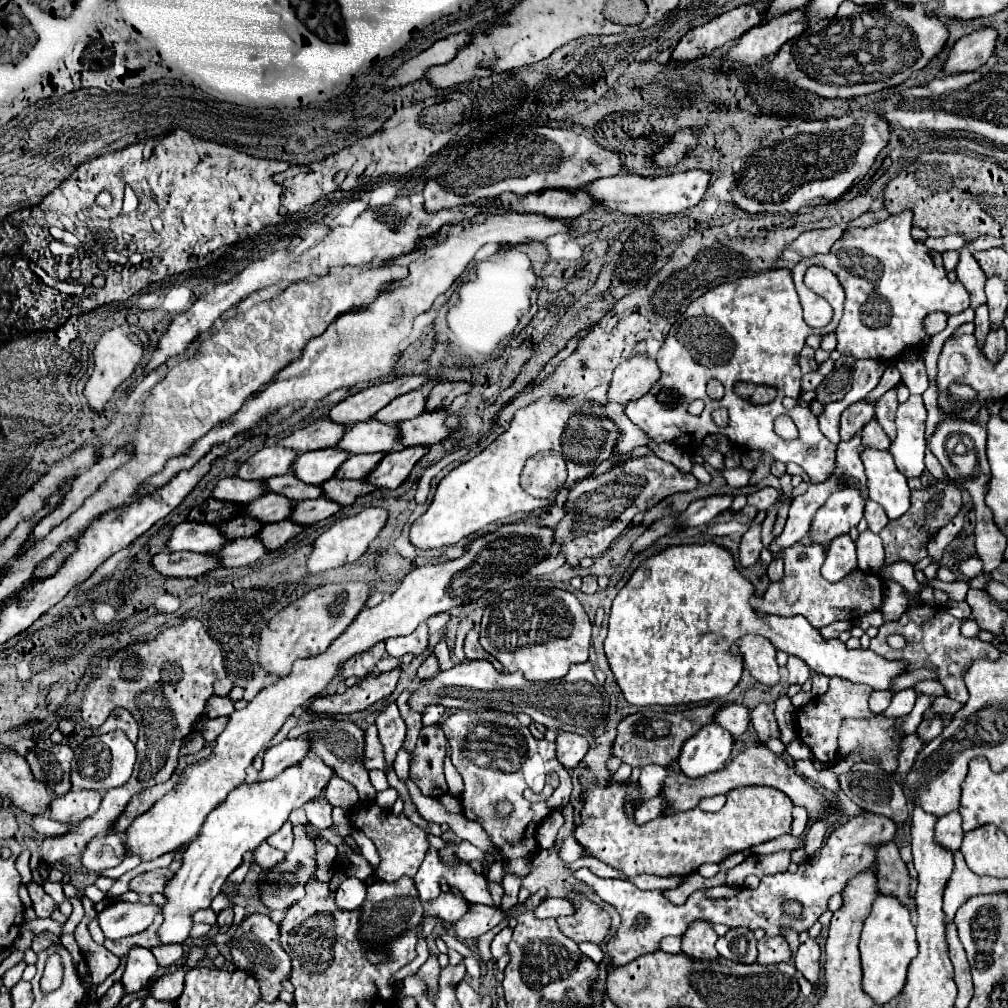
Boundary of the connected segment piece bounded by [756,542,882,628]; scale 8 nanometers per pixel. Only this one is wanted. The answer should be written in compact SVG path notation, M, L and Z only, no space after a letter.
M794 544L782 552L784 558L784 576L778 582L770 582L768 590L762 596L760 606L756 608L758 616L774 614L774 616L806 616L814 628L824 628L838 620L856 620L868 612L882 608L882 580L878 576L868 576L860 570L852 576L846 576L838 584L832 584L822 578L820 566L824 564L824 548L818 544Z

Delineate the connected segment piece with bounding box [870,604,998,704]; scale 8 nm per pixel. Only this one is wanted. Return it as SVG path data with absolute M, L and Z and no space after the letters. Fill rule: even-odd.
M922 604L918 608L912 608L908 610L902 620L898 624L884 624L880 626L880 632L876 638L872 638L870 642L870 650L880 654L880 656L886 656L888 660L906 660L910 664L910 670L914 668L934 668L934 672L938 672L938 678L940 682L944 684L946 692L950 698L966 704L968 700L968 690L966 690L966 684L964 684L964 672L968 670L968 666L978 658L984 658L984 660L996 660L998 658L998 650L990 644L990 642L982 642L978 638L964 638L960 634L960 620L950 616L946 612L946 608L942 606L928 606L928 604ZM888 634L902 634L906 638L906 648L904 650L892 650L888 644L886 644L886 636Z

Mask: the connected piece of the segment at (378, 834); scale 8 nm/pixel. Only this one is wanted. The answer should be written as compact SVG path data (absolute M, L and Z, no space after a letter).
M374 800L372 802L362 802L350 810L350 822L354 828L362 830L378 848L378 854L382 858L380 862L380 880L386 882L396 882L400 876L414 876L424 860L424 854L428 852L428 834L416 826L404 812L400 816L392 814L392 810L386 810L378 806Z

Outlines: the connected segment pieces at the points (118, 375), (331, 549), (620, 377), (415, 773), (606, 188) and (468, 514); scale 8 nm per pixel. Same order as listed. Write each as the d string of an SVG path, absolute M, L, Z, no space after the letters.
M118 326L118 328L110 330L110 332L106 332L106 334L100 338L100 342L96 344L96 350L94 350L96 366L94 366L94 372L92 372L90 380L86 382L86 388L84 388L84 394L86 394L86 398L88 398L90 406L92 406L92 410L96 410L96 412L102 412L102 410L104 410L104 404L114 396L114 390L116 390L124 380L128 380L128 378L134 374L136 366L138 366L140 360L142 360L142 354L144 354L144 352L138 350L138 346L134 346L134 344L128 340L128 336L126 336L128 332L134 332L134 334L144 342L144 348L148 348L148 334L142 332L142 330L136 328L136 326Z
M366 508L358 516L336 520L326 532L322 532L314 540L312 554L308 556L308 562L306 562L308 574L314 576L314 574L320 574L324 570L338 568L338 566L344 566L344 564L350 564L350 562L358 560L366 552L366 548L370 546L370 542L378 536L380 528L386 524L386 518L388 518L386 510L382 510L382 508Z
M636 354L622 362L612 376L608 402L626 404L644 396L660 378L658 364L646 354Z
M438 724L424 726L414 748L414 760L410 764L410 780L422 790L424 796L440 798L448 794L448 784L444 780L444 756L446 756L446 736Z
M686 170L686 172L674 172L674 174L666 174L666 176L646 176L646 178L634 176L634 174L614 176L614 178L598 180L598 184L590 184L586 188L590 188L590 192L594 192L594 196L598 196L598 200L606 200L606 204L602 204L602 208L642 216L642 214L652 214L652 212L674 214L674 212L682 212L686 208L696 206L702 200L702 196L706 194L708 182L710 182L710 172Z
M544 396L534 400L534 404L520 408L512 418L510 428L502 432L486 450L442 478L426 514L412 524L410 542L424 550L450 546L470 534L476 534L496 520L504 520L518 512L536 510L534 498L526 496L520 486L520 472L524 462L540 450L537 454L564 454L564 460L584 466L602 464L610 458L614 446L618 444L618 430L598 432L600 418L602 416L596 412L592 402L568 404L560 396Z

